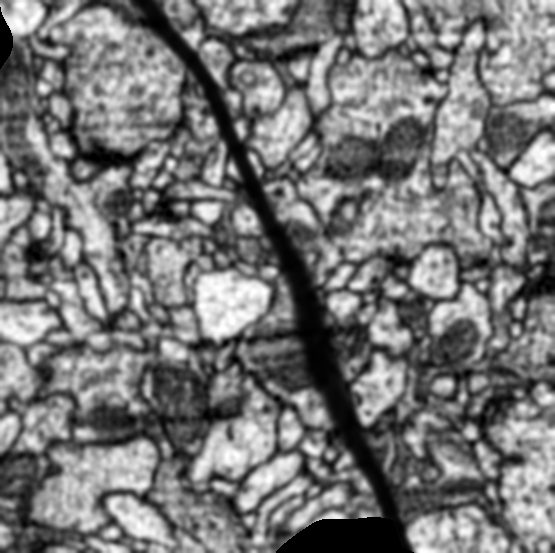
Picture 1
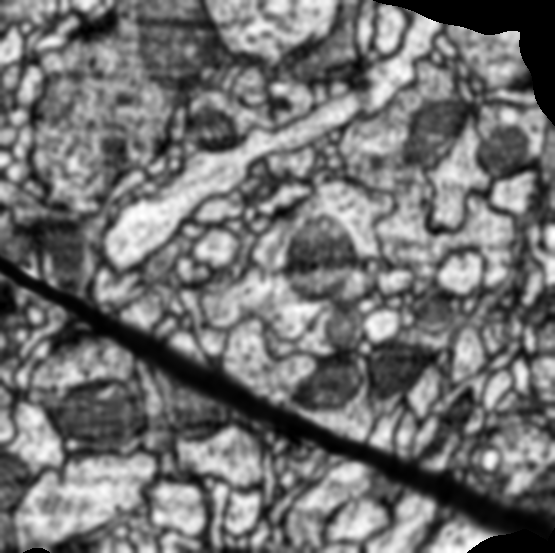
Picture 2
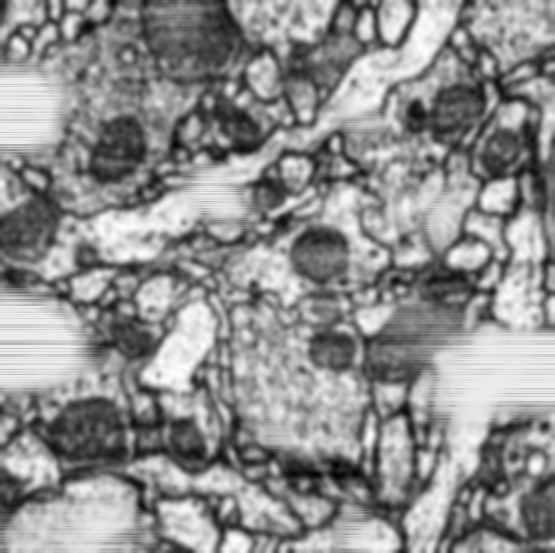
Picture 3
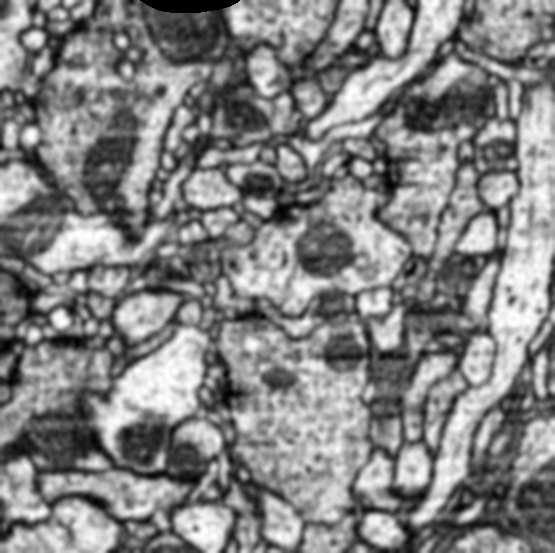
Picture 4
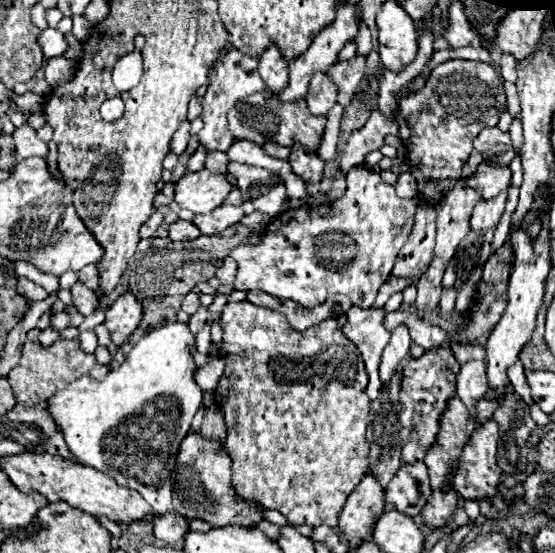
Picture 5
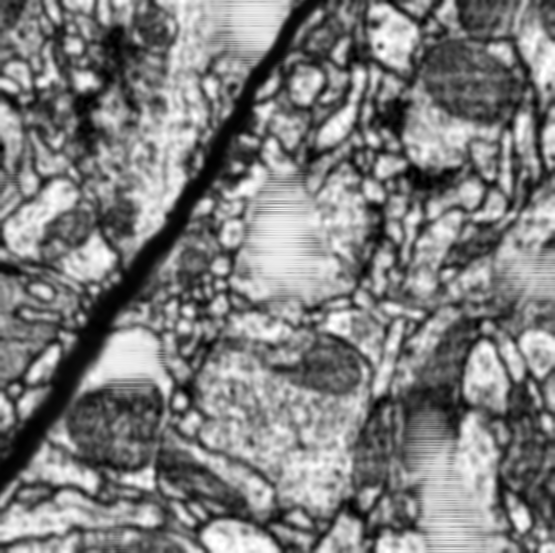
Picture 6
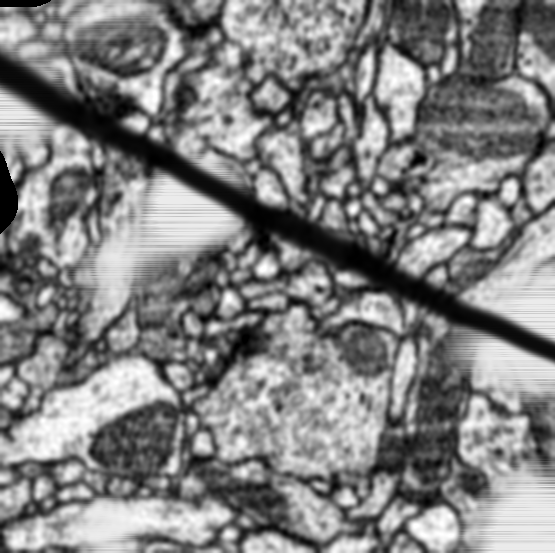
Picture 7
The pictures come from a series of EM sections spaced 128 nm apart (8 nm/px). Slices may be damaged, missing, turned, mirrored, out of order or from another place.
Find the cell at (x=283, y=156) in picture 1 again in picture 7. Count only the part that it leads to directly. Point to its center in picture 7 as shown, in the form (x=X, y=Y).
(x=269, y=195)

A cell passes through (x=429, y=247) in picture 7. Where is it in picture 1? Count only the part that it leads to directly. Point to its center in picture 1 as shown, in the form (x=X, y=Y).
(x=543, y=156)

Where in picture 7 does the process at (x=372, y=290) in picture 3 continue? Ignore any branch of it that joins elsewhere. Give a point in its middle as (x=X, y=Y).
(x=380, y=308)

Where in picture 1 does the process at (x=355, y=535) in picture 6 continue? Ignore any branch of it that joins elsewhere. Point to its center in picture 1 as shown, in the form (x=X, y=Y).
(x=375, y=392)

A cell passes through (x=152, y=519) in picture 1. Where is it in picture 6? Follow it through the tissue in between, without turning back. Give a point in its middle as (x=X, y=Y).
(x=242, y=549)

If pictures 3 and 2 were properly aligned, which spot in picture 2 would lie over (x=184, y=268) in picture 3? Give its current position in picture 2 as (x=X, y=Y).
(x=162, y=301)

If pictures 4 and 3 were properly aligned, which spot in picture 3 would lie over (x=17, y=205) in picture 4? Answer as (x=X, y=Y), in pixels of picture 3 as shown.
(x=12, y=208)

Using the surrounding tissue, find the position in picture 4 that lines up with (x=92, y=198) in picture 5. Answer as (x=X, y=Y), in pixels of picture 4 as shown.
(x=94, y=196)

